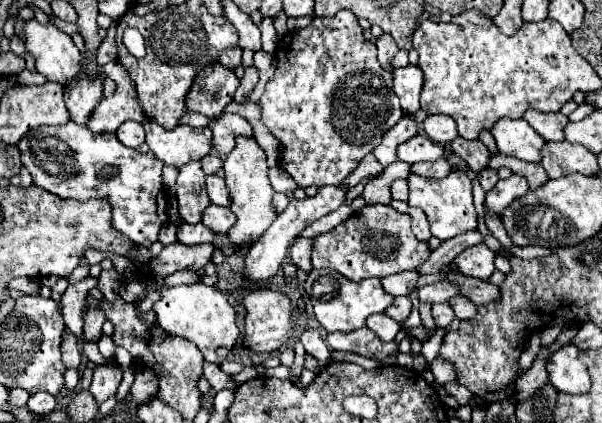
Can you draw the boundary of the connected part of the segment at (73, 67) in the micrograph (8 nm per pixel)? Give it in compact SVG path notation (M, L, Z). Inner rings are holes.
M35 18L23 26L25 48L33 54L37 72L45 74L49 82L69 84L79 72L81 52L73 44L71 36L61 32L55 24L39 24Z

